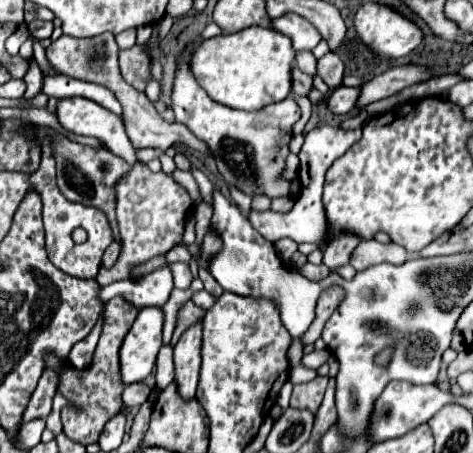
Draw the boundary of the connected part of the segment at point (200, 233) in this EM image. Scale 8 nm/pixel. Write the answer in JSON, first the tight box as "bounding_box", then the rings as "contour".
{"bounding_box":[195,201,213,249],"contour":[[[201,201],[196,207],[195,207],[195,212],[196,212],[196,243],[201,244],[200,245],[200,249],[202,247],[202,242],[203,239],[209,229],[209,225],[210,225],[210,220],[213,216],[213,208],[211,205]]]}

